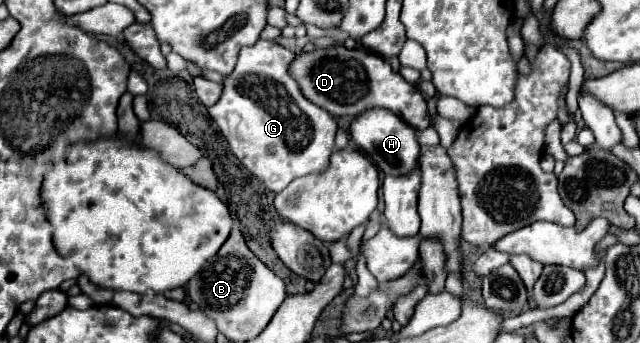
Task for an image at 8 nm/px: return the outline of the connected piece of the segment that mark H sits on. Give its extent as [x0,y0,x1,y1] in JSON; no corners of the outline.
[350,110,420,176]

